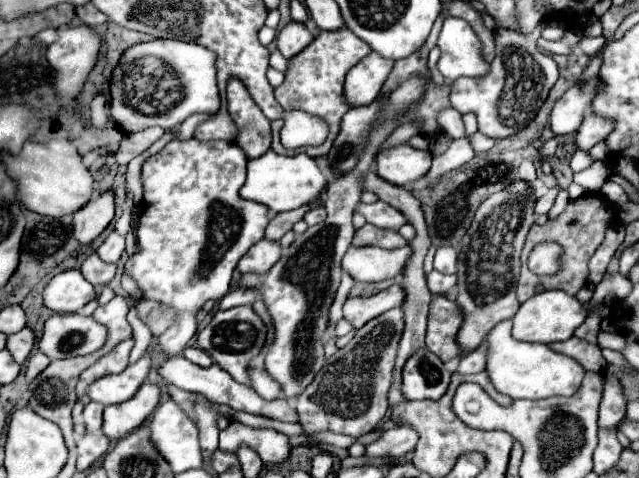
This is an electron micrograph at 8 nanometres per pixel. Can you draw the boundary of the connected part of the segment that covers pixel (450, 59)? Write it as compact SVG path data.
M447 16L443 20L437 46L441 50L437 70L447 82L459 78L459 72L463 72L463 76L481 76L485 70L489 70L489 64L481 58L479 38L461 18Z

